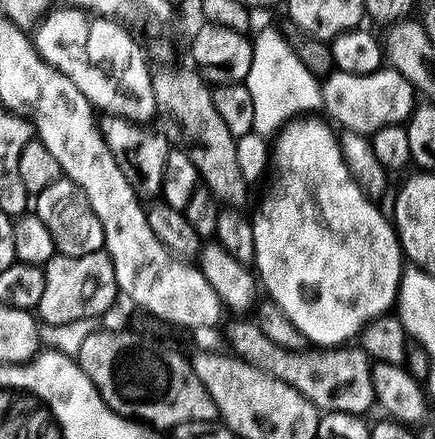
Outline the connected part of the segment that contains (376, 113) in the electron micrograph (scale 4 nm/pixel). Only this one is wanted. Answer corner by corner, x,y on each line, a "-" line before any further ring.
387,66
370,74
346,74
333,70
323,77
320,90
323,111
328,111
333,116
331,119
349,132
371,134
382,126
404,124
418,103
418,93
412,84

